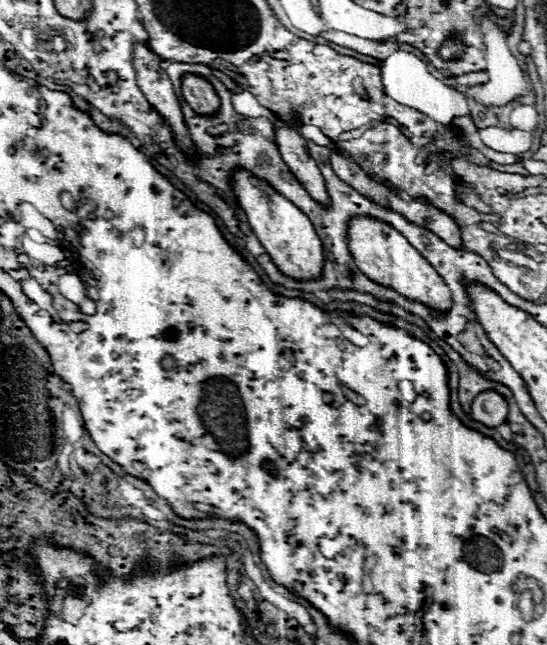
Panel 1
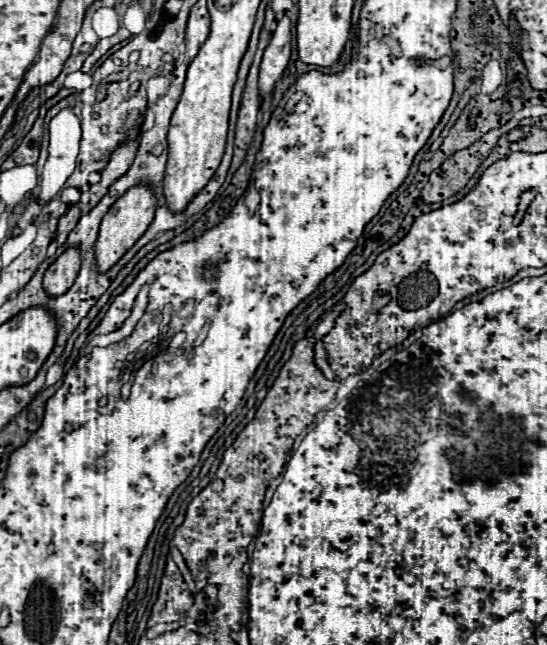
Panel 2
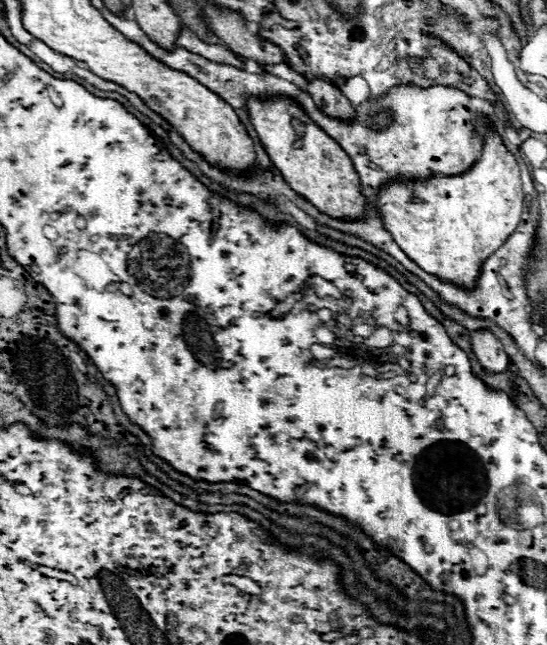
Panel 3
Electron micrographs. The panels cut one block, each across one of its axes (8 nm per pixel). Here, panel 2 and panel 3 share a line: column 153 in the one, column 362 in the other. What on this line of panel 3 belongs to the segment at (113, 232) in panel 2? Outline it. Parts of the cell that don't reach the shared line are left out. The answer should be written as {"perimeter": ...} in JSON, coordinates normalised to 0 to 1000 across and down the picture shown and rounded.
{"perimeter":[[[457,155],[457,183],[501,257],[537,298],[556,304],[570,319],[603,338],[654,344],[669,335],[669,307],[662,304],[658,276],[622,223],[596,211],[534,155]]]}

